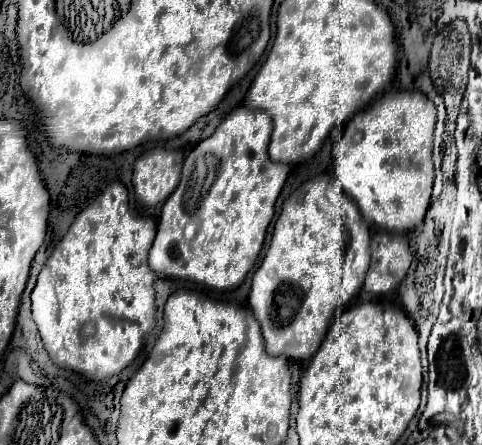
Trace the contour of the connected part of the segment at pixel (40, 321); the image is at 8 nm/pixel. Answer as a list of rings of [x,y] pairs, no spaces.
[[[122,182],[110,184],[88,208],[84,208],[68,228],[66,236],[56,244],[32,290],[32,314],[50,360],[66,370],[84,374],[90,380],[104,380],[120,374],[140,352],[146,338],[156,326],[154,288],[100,288],[92,284],[106,282],[154,282],[156,274],[148,266],[148,252],[156,236],[152,218],[136,218],[128,210],[128,192]]]

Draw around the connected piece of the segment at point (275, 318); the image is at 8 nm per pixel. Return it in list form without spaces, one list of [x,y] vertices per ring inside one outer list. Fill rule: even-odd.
[[[318,176],[294,190],[282,204],[282,212],[274,226],[274,236],[260,268],[252,276],[252,290],[248,296],[250,308],[262,328],[266,352],[272,356],[286,356],[290,360],[310,360],[322,344],[336,310],[360,292],[368,264],[370,228],[364,224],[356,204],[344,196],[340,184]]]

